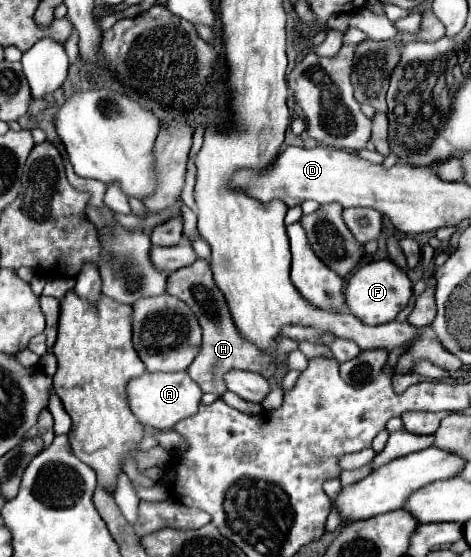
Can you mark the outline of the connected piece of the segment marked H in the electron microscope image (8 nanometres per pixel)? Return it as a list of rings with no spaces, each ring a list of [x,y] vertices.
[[[196,260],[192,266],[172,272],[168,278],[168,294],[186,302],[202,326],[200,354],[194,358],[194,362],[186,370],[190,374],[190,378],[202,388],[202,392],[212,392],[220,398],[226,392],[226,384],[224,384],[226,372],[248,370],[248,372],[262,374],[270,366],[270,356],[240,336],[240,332],[232,320],[232,314],[228,310],[226,298],[220,292],[220,288],[214,284],[212,270],[206,260]]]

